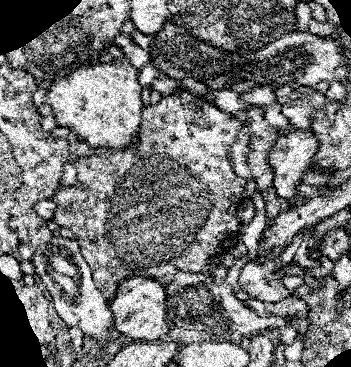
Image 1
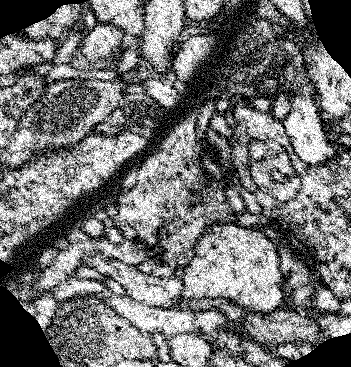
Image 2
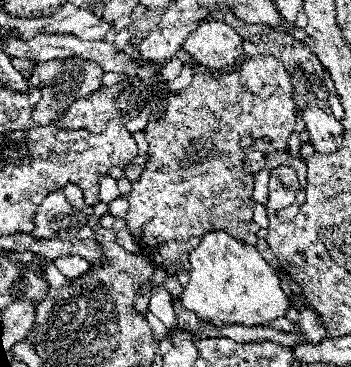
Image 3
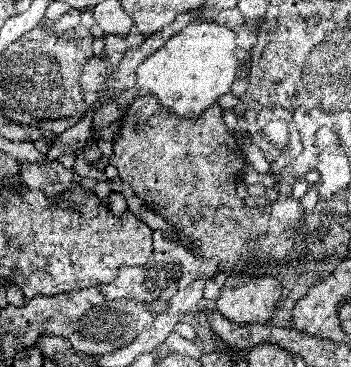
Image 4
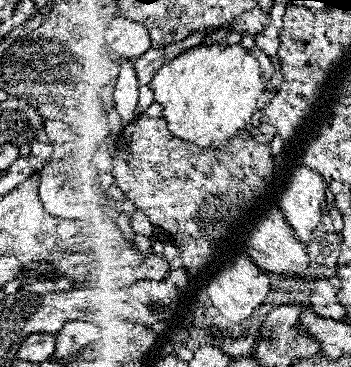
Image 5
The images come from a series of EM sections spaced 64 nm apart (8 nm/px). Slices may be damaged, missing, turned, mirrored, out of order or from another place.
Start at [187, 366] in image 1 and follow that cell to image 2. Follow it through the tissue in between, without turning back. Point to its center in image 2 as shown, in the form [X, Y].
[114, 4]

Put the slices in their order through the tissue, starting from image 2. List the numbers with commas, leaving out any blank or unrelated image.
2, 4, 3, 5, 1

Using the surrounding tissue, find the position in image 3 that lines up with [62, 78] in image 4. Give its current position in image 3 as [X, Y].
[113, 321]

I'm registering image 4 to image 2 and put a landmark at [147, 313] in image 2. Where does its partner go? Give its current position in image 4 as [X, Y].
[100, 69]

